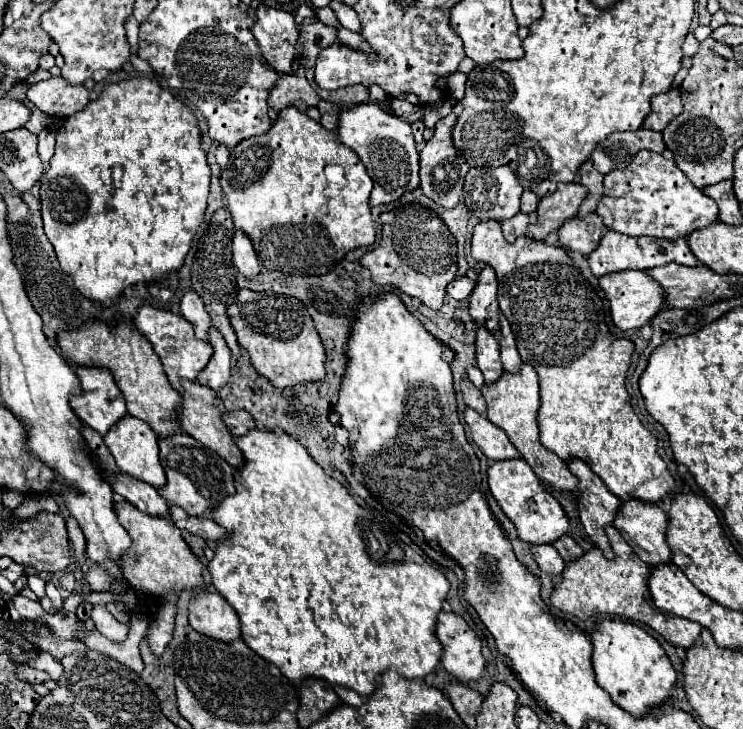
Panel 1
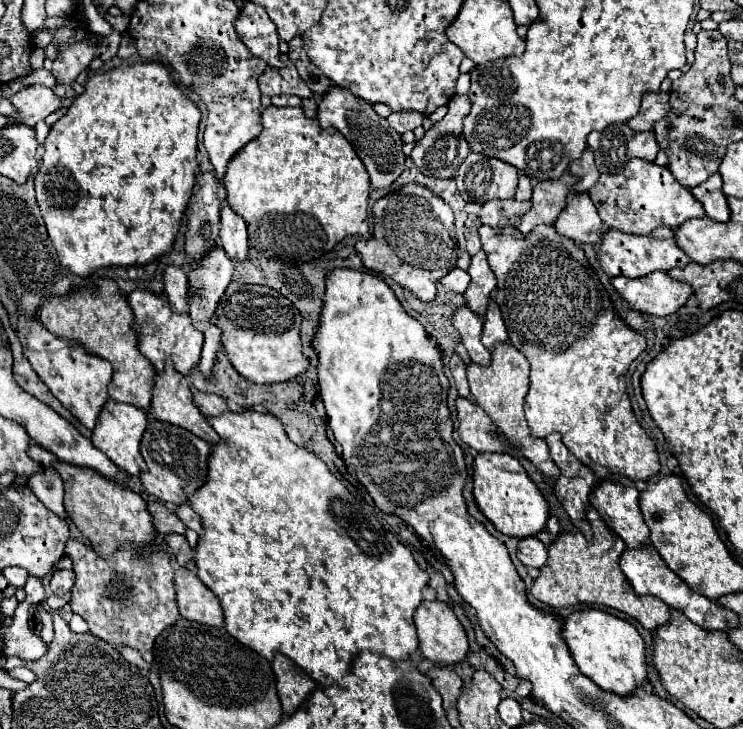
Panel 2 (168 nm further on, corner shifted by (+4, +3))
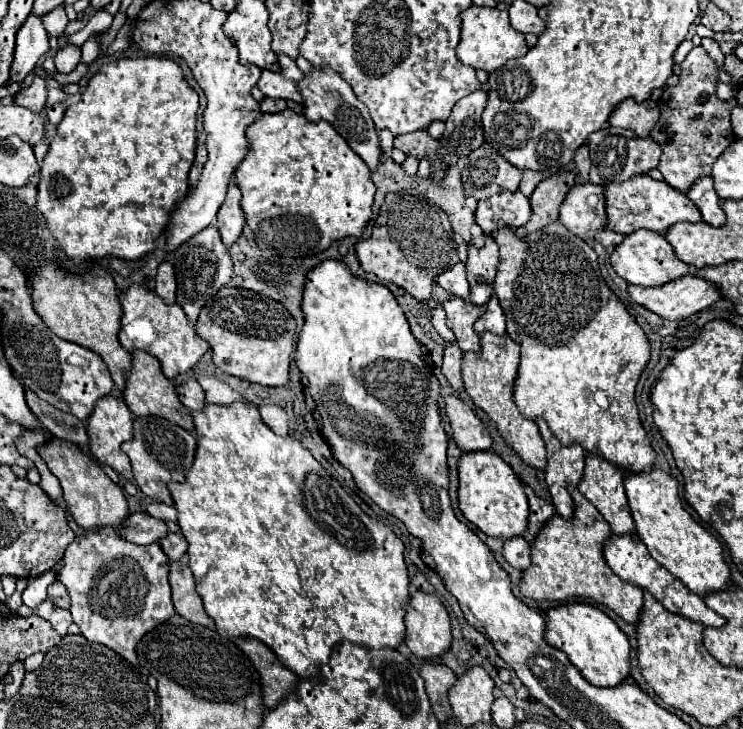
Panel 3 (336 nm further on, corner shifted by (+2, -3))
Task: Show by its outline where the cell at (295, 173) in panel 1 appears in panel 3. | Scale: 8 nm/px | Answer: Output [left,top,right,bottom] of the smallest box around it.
[235,109,375,267]

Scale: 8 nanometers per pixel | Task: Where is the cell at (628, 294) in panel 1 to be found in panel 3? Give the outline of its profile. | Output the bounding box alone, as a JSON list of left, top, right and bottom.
[627,273,721,321]

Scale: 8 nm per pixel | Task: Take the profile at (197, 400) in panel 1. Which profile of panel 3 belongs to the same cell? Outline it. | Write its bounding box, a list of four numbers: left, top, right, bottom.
[123,353,195,433]

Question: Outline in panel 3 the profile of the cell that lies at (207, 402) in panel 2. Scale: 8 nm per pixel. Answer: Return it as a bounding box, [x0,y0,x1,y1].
[177,379,205,411]

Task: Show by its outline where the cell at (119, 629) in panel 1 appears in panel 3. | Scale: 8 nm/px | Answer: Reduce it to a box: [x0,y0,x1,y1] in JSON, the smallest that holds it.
[57,529,175,667]

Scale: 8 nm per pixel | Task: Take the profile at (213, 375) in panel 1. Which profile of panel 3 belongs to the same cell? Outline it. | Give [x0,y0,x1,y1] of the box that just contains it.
[173,225,233,323]

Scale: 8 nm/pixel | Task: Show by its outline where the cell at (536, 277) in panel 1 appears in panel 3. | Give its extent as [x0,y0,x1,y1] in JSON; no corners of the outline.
[495,223,655,473]

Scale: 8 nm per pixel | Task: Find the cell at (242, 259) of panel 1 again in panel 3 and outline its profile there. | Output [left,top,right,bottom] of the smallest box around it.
[217,181,245,247]

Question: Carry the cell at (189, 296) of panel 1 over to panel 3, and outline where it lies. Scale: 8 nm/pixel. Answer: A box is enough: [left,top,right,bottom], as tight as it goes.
[155,261,177,305]

